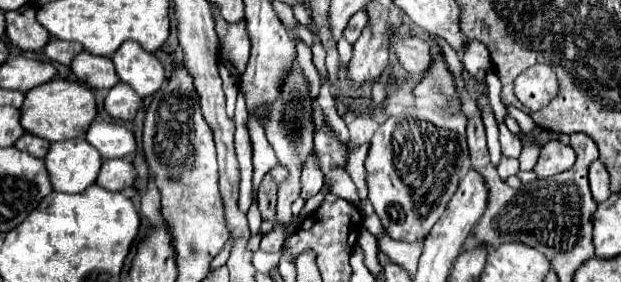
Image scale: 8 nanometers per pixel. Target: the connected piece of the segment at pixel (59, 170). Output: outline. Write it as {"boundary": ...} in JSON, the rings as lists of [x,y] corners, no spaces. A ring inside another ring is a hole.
{"boundary":[[[85,139],[55,141],[43,157],[49,181],[59,193],[81,193],[95,183],[101,155]]]}

